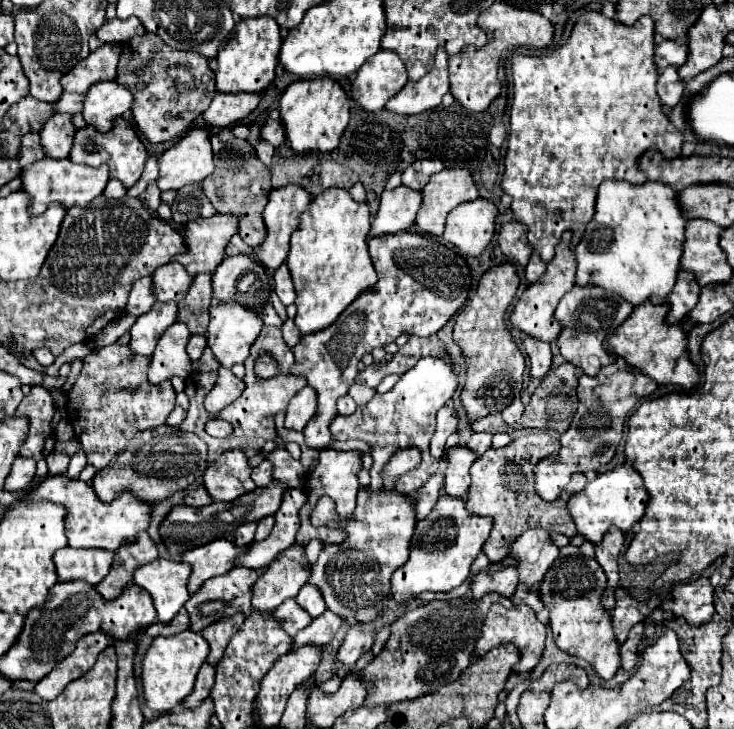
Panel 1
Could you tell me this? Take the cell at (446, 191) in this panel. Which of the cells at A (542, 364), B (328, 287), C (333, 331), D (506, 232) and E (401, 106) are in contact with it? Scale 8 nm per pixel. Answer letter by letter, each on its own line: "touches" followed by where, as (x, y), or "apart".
A: apart
B: apart
C: touches (426, 234)
D: apart
E: apart

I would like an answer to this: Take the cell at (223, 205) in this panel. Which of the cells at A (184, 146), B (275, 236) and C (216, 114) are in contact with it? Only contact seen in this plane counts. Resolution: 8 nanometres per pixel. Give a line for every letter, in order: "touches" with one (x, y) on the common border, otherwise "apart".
A: touches (213, 158)
B: touches (264, 220)
C: touches (221, 128)

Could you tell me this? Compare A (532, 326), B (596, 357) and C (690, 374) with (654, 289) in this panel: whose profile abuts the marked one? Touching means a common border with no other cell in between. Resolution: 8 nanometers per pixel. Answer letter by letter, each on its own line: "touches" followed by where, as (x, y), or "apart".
A: touches (576, 265)
B: touches (606, 291)
C: touches (651, 302)

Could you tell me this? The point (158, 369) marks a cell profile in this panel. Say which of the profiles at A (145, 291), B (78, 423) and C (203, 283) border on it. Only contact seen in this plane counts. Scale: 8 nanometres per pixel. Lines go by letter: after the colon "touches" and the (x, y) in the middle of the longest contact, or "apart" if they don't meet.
A: apart
B: touches (151, 380)
C: touches (186, 325)

